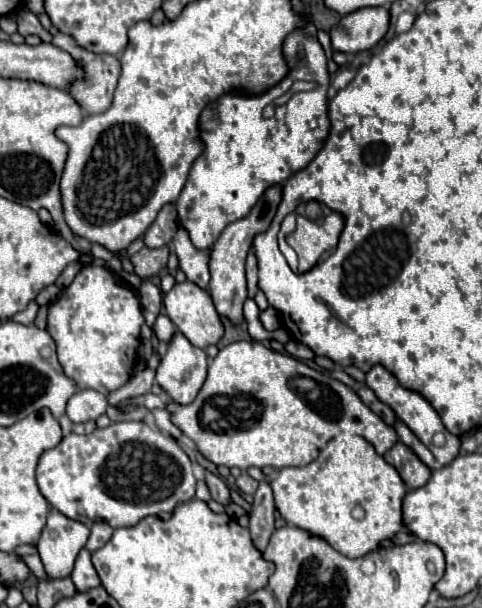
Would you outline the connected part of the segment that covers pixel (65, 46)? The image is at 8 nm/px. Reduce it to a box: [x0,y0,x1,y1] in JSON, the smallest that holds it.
[52,33,120,115]

